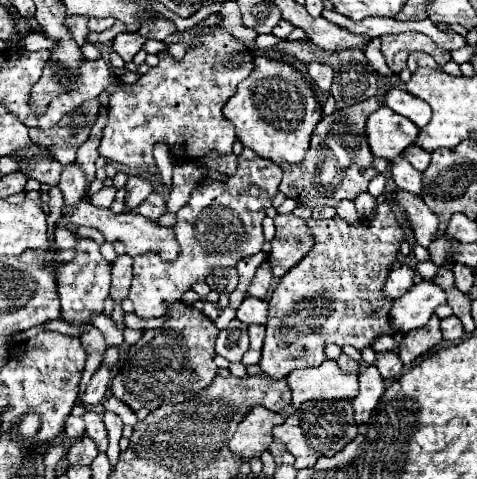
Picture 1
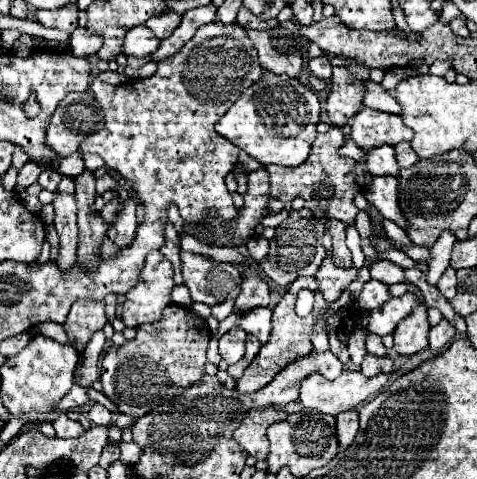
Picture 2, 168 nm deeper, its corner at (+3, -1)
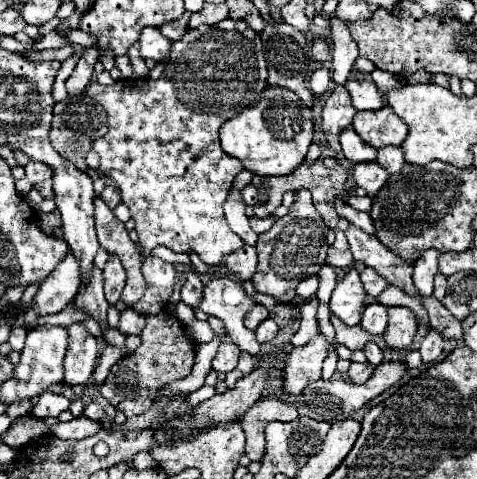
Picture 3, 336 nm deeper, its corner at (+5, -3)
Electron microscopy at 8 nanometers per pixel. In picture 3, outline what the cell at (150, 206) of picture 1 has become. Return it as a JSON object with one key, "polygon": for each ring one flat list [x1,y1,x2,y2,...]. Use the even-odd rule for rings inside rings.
{"polygon":[[175,265,175,269,179,273,185,275,185,285,181,289,181,301,193,309,199,307,201,303,201,297,203,297,203,283,201,283,201,277,187,265]]}

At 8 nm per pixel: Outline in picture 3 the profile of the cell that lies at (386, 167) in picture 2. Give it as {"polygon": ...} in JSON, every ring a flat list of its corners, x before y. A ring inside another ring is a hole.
{"polygon":[[345,127,339,135,339,141,341,141,341,149,343,149,343,155,347,161,351,161,351,163,375,161,377,149,363,143,363,139,359,139,359,135,355,135,353,127]]}

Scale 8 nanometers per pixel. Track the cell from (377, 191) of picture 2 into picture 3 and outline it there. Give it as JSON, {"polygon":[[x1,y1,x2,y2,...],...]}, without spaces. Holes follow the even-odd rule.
{"polygon":[[371,161,371,163,357,163,357,165,353,165,351,173,353,173,353,181,359,187,367,189,369,197,373,197,379,191,379,187,383,187,383,183,387,181,387,173,375,161]]}

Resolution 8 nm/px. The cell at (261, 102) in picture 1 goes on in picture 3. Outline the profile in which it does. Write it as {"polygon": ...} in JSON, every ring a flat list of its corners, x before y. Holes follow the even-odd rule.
{"polygon":[[267,87,261,93,261,99,227,121,219,135,223,151,237,157,247,171,261,177,289,175,295,167,299,167,299,163,303,163,313,141,313,115,293,91]]}

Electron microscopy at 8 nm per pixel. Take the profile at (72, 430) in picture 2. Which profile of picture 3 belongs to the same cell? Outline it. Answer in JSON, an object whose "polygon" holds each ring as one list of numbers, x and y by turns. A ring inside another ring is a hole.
{"polygon":[[77,417,67,423,57,423,49,427,49,433,53,433,59,439,85,439,95,435,101,429,101,423,91,421,87,417]]}

